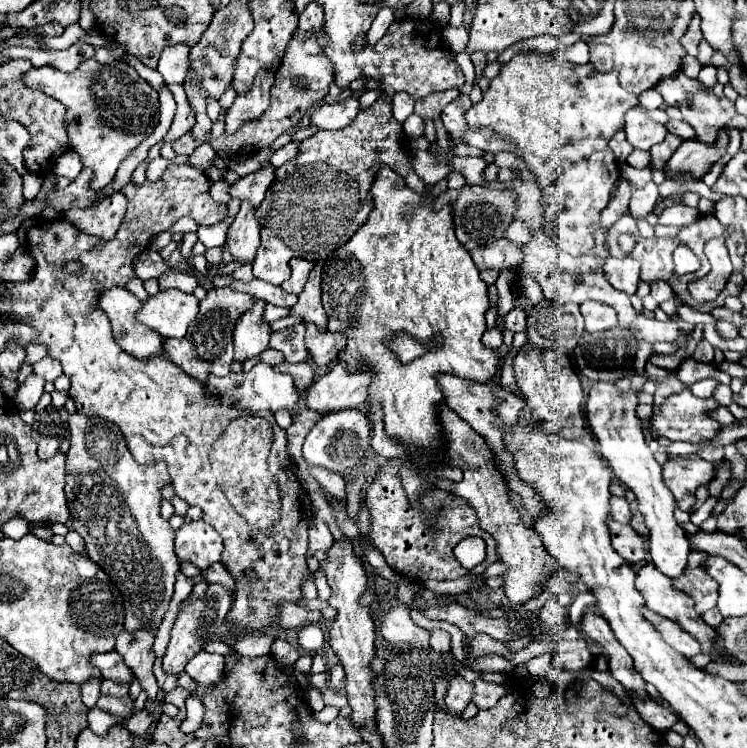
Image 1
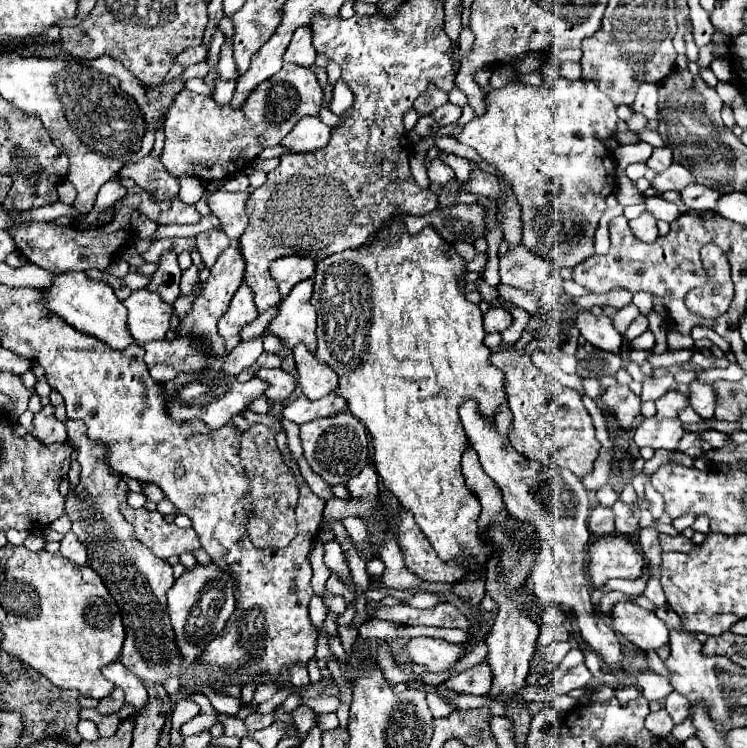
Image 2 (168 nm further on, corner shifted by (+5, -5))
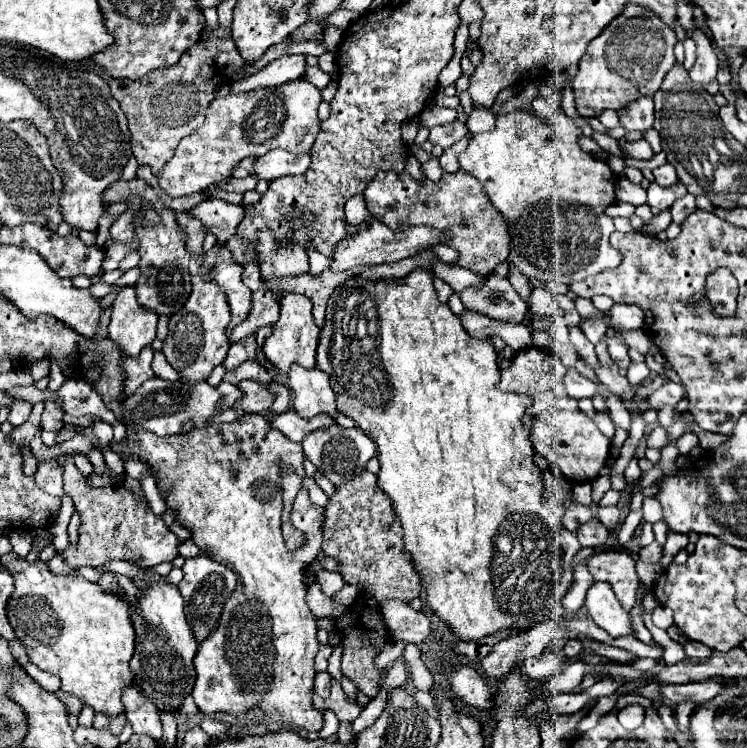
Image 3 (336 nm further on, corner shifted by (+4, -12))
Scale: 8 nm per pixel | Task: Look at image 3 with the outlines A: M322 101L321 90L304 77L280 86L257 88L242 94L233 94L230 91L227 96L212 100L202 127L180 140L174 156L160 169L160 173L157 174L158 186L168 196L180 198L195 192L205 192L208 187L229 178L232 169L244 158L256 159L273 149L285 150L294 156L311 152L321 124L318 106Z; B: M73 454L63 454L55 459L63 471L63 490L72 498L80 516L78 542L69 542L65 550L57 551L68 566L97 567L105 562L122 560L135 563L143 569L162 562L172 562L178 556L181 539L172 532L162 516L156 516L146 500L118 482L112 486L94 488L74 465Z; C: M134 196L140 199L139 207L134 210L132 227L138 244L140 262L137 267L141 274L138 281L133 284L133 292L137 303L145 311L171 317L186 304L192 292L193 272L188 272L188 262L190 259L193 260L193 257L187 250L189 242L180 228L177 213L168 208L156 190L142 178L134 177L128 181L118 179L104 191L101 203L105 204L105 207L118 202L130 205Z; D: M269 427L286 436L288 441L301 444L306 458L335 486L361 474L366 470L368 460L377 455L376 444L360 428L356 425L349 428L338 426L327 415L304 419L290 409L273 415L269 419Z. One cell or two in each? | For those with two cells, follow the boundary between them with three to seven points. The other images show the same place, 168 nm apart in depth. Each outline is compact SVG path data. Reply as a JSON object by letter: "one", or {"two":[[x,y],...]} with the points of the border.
{"A":"one","B":"one","C":"one","D":{"two":[[334,423],[311,431],[301,443]]}}

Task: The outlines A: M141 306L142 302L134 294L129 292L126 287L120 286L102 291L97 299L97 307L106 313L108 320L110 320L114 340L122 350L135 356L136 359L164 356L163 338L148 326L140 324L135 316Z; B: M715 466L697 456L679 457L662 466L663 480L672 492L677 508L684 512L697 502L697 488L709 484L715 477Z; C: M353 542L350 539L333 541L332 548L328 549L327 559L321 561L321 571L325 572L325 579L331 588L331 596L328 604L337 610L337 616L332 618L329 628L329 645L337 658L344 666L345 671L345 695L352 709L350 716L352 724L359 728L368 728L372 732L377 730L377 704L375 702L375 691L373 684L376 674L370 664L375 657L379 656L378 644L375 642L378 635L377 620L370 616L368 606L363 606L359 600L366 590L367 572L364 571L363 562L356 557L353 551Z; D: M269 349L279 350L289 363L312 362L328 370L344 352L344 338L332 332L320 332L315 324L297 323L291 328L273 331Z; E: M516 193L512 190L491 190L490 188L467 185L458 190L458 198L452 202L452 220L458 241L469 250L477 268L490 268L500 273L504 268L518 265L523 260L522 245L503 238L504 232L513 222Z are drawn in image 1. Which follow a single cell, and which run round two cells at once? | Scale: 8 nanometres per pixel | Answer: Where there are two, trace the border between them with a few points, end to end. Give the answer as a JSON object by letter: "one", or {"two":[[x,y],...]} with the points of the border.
{"A":"one","B":"one","C":"one","D":{"two":[[304,324],[302,340],[310,360]]},"E":{"two":[[502,238],[499,237],[487,245],[474,247],[469,251]]}}

